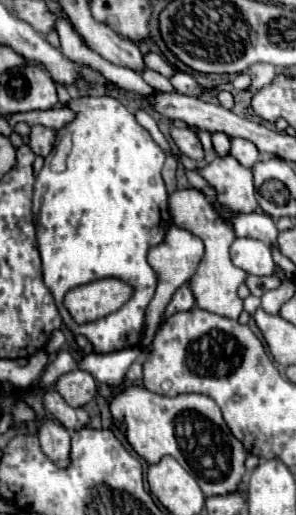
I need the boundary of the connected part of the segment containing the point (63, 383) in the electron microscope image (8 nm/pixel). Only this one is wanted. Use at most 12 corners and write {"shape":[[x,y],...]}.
{"shape":[[69,371],[55,391],[83,407],[95,397],[95,379],[87,371]]}

